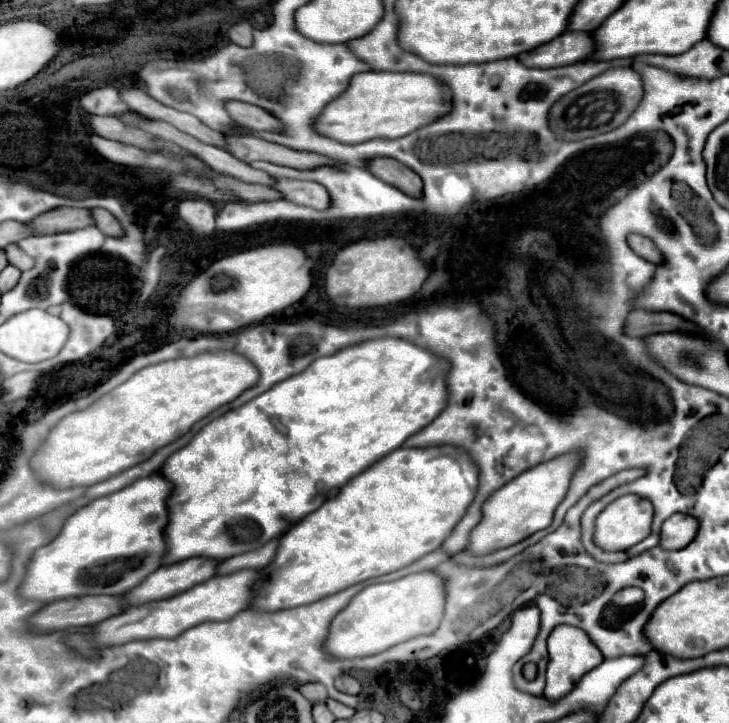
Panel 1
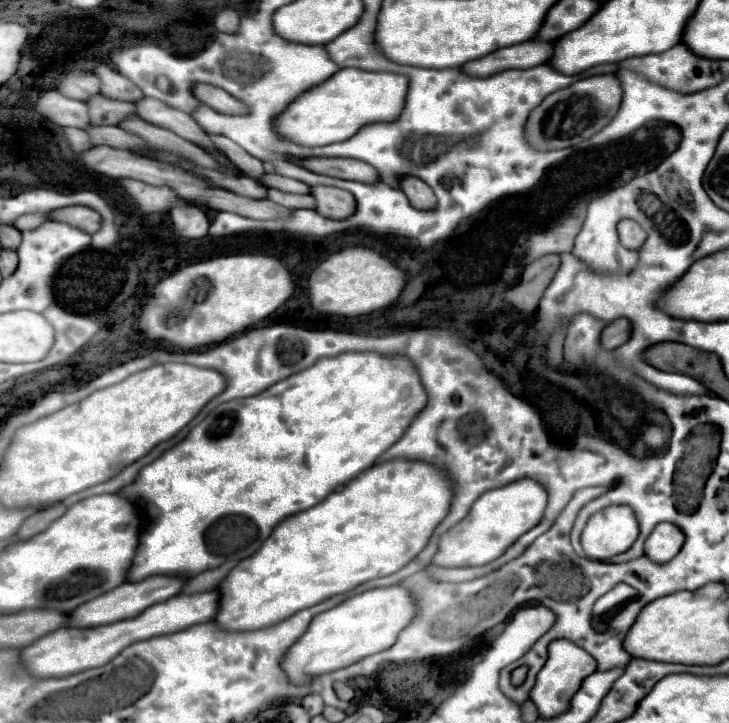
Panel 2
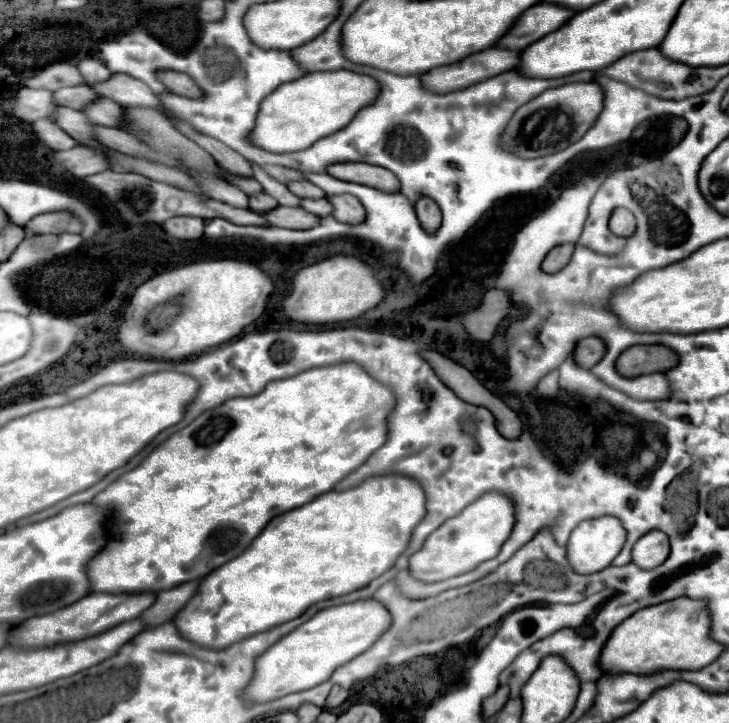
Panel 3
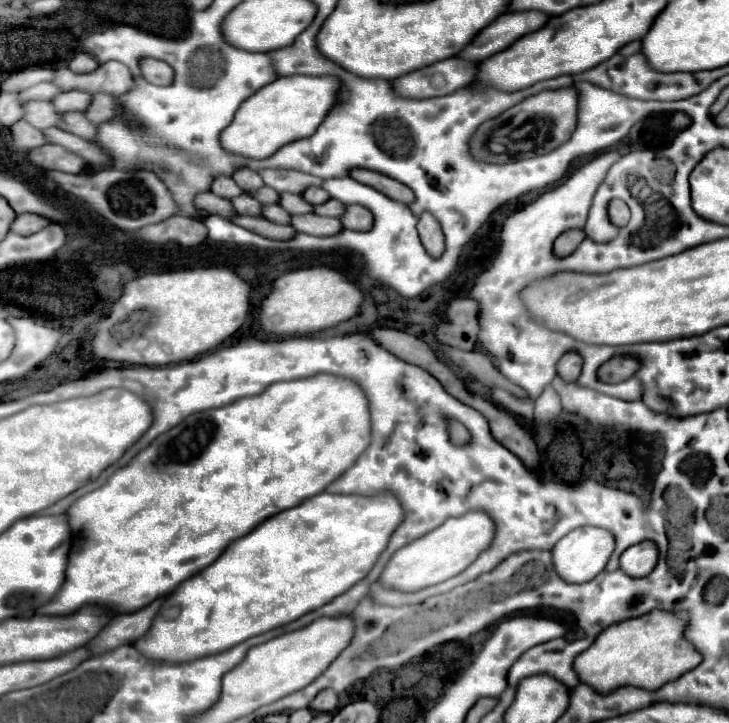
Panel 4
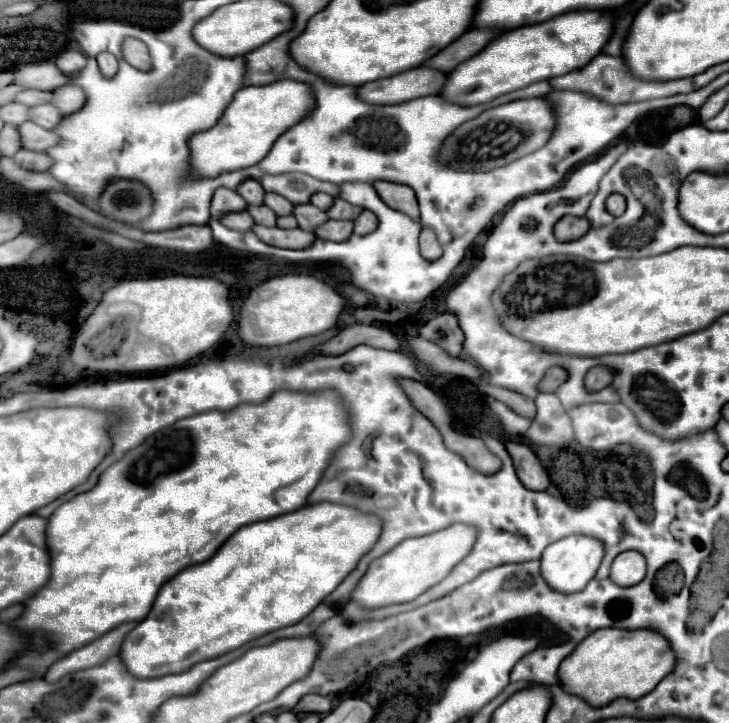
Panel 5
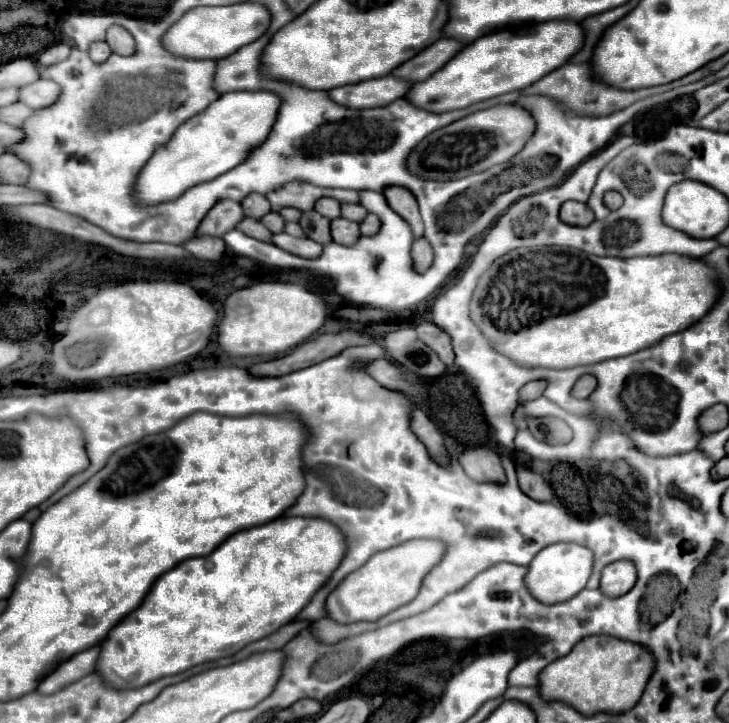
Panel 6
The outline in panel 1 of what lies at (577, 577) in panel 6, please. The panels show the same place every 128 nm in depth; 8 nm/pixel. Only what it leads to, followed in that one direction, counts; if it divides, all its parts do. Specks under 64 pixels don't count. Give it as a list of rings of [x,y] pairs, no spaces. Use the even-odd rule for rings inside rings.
[[[636,494],[608,504],[596,518],[594,542],[604,550],[628,550],[650,534],[654,506]]]

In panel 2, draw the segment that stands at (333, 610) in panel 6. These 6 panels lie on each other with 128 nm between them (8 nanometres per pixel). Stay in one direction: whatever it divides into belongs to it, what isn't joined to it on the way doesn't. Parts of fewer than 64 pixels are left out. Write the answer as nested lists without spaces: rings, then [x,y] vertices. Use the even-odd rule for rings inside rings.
[[[520,478],[514,484],[488,490],[468,514],[468,520],[462,520],[440,538],[440,552],[434,556],[436,566],[484,566],[498,556],[504,554],[508,546],[512,546],[522,534],[532,530],[544,518],[544,510],[548,504],[546,488],[532,478]]]

